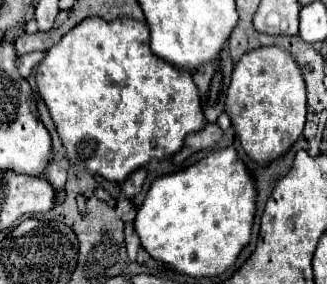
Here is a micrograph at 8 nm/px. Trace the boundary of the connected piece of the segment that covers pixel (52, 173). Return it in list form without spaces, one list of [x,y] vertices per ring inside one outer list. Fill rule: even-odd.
[[[52,159],[52,161],[50,161],[50,167],[48,167],[46,173],[44,173],[44,177],[48,179],[48,183],[50,183],[56,191],[60,191],[60,189],[64,189],[64,183],[66,183],[66,169],[60,167],[60,163],[58,163],[56,159]]]

